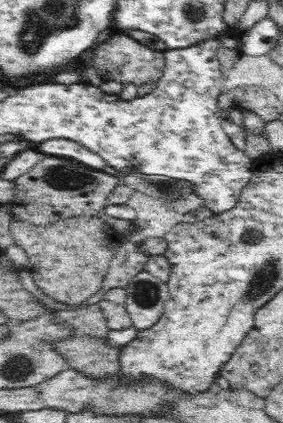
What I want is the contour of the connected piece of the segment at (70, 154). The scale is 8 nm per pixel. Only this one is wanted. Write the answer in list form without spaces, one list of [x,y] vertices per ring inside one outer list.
[[[64,139],[46,140],[38,144],[38,151],[54,157],[62,157],[83,163],[96,171],[107,171],[108,165],[97,153],[92,153],[75,141]]]

